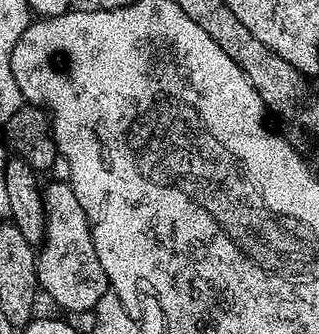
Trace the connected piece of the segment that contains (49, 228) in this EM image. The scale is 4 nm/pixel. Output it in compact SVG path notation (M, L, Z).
M49 181L49 184L44 184L43 198L45 238L37 255L37 286L65 311L92 312L99 297L103 297L110 286L107 273L103 273L103 265L99 265L99 256L95 254L87 213L83 213L83 205L79 205L79 197L75 197L68 182Z

